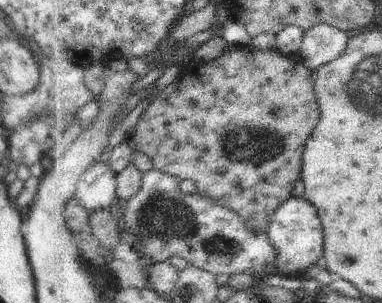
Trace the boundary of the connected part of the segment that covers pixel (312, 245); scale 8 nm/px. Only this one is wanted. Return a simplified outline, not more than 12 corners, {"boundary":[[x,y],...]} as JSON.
{"boundary":[[290,198],[270,237],[282,275],[299,277],[325,258],[316,206]]}

